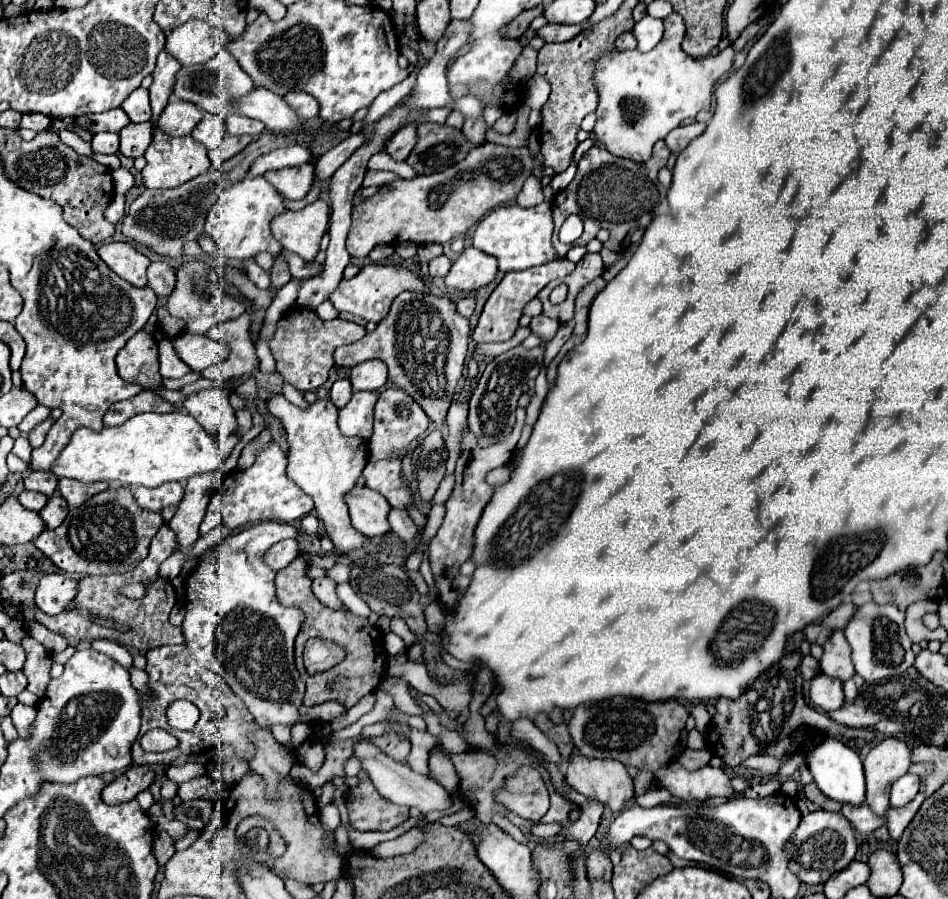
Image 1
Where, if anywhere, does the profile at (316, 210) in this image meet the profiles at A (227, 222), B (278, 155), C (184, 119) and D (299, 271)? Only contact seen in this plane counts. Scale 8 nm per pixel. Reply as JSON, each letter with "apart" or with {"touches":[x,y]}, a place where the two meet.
{"A":{"touches":[271,231]},"B":"apart","C":"apart","D":{"touches":[298,255]}}

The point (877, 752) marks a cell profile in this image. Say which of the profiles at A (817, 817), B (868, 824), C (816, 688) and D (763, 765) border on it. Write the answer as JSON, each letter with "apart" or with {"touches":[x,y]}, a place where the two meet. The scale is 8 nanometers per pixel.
{"A":"apart","B":{"touches":[872,810]},"C":"apart","D":"apart"}

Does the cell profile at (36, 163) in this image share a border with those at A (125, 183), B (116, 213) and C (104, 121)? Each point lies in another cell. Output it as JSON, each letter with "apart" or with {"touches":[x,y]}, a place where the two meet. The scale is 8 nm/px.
{"A":{"touches":[112,182]},"B":{"touches":[105,209]},"C":"apart"}

